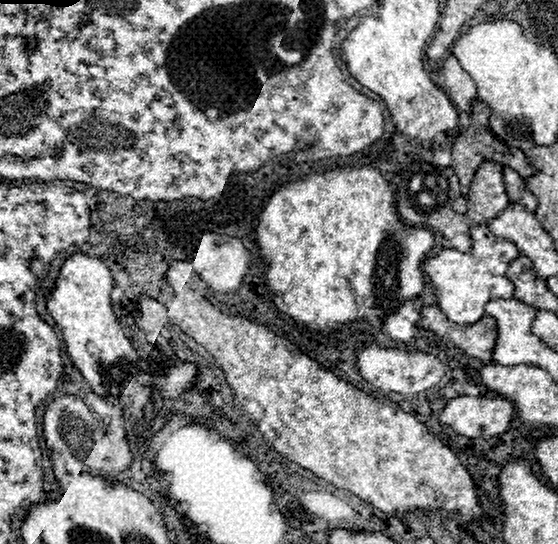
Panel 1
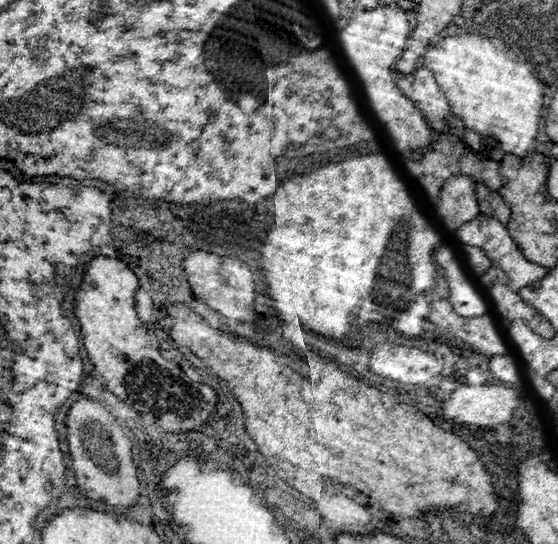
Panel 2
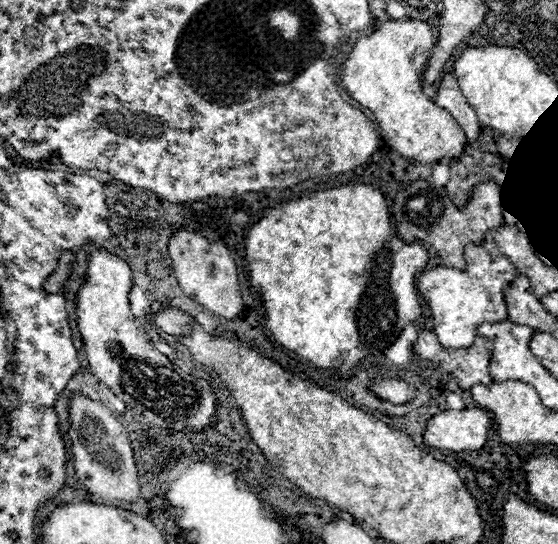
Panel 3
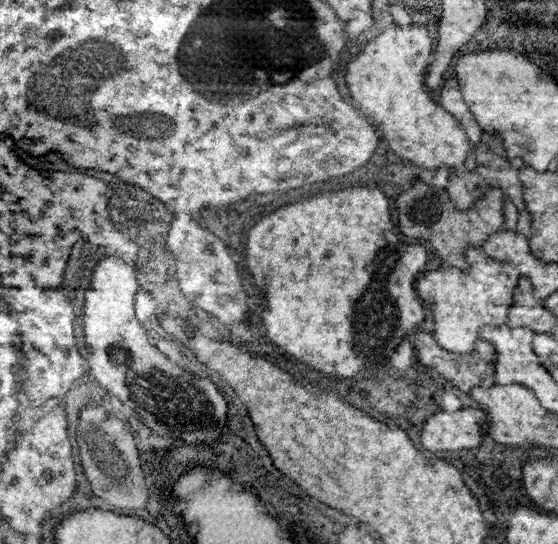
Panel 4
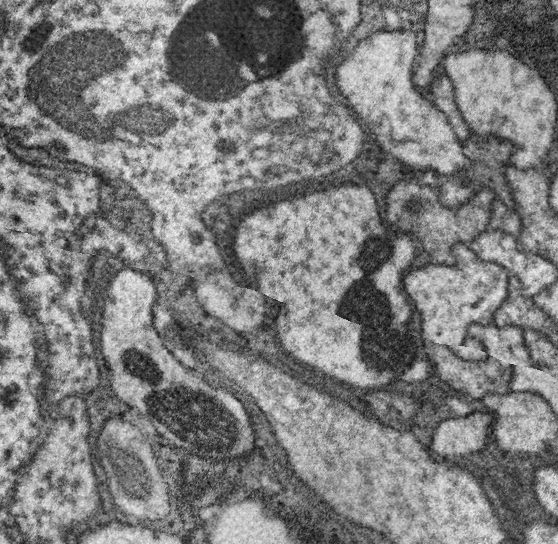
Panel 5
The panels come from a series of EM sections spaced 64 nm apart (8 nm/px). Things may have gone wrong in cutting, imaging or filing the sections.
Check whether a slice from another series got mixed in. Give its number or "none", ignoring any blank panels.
none

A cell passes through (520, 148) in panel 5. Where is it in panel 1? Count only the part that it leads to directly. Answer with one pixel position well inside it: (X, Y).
(525, 85)

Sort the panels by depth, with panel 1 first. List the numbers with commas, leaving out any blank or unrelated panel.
1, 2, 3, 4, 5

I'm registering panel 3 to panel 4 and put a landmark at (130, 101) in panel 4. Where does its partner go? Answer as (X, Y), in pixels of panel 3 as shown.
(130, 101)

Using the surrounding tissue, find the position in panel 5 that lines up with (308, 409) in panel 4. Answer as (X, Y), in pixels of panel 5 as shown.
(321, 414)

